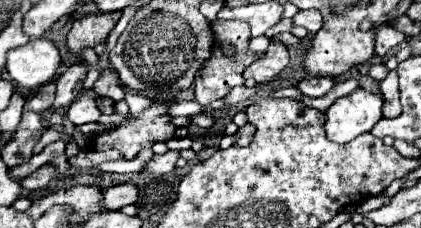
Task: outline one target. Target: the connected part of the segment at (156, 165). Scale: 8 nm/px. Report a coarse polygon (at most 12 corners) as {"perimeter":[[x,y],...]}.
{"perimeter":[[179,152],[153,156],[145,164],[147,174],[169,174],[175,168]]}

